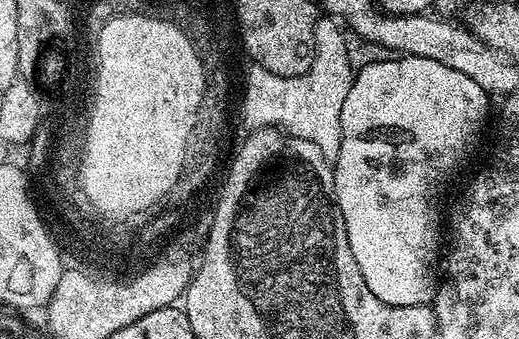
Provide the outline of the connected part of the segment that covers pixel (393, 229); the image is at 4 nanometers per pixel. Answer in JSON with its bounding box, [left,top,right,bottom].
[332,55,488,306]

